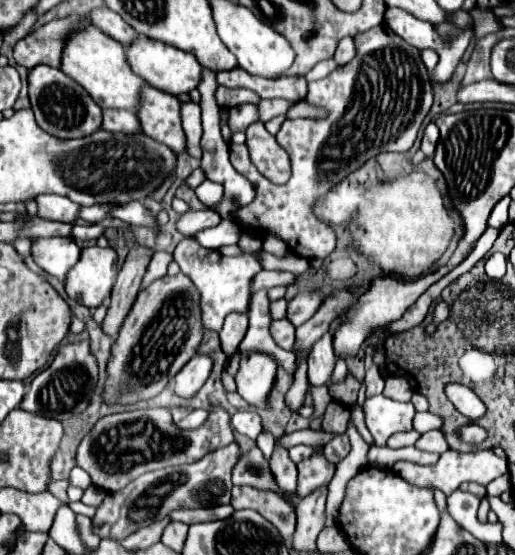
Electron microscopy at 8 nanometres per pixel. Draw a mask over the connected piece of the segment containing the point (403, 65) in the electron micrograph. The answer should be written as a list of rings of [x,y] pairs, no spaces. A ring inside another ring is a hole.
[[[388,25],[372,27],[360,35],[354,35],[354,43],[356,43],[356,57],[350,63],[346,63],[344,67],[338,67],[328,77],[310,83],[308,87],[306,99],[314,105],[324,105],[330,111],[328,119],[324,121],[288,119],[282,123],[276,135],[280,147],[286,149],[292,161],[292,177],[286,185],[274,185],[266,177],[262,177],[258,169],[252,165],[246,145],[230,143],[230,163],[238,173],[248,177],[256,185],[256,199],[248,207],[242,207],[240,211],[236,211],[236,221],[242,225],[251,224],[255,230],[270,233],[282,239],[290,251],[306,259],[320,259],[320,257],[326,259],[336,247],[334,229],[314,215],[316,201],[322,199],[336,183],[340,183],[344,177],[360,169],[368,159],[380,155],[382,151],[406,153],[414,145],[418,137],[418,129],[432,107],[432,83],[430,83],[428,69],[420,59],[420,49],[408,45]]]

